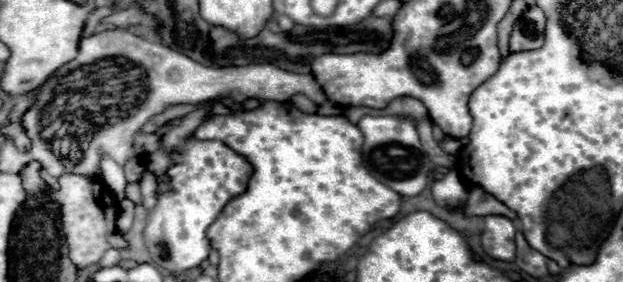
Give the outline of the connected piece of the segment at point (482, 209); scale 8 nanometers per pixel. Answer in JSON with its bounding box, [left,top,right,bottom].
[462,187,518,223]

